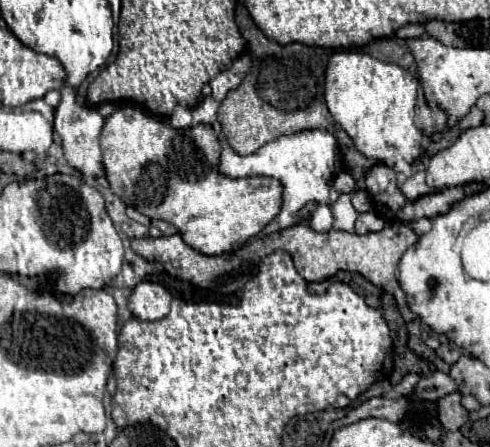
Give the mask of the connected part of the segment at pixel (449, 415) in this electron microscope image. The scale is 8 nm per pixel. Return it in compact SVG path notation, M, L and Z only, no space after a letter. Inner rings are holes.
M449 393L437 401L439 421L445 429L457 431L469 421L469 411L461 405L461 393Z

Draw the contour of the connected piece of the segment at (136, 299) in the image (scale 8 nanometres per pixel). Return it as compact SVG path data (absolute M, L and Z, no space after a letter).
M151 281L139 283L129 297L131 313L143 321L163 319L169 313L169 305L171 293L163 285Z

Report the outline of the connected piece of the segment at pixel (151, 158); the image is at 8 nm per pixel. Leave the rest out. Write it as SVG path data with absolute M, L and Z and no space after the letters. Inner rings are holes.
M125 105L105 119L101 131L101 149L111 191L129 207L175 225L183 241L199 253L221 255L237 251L249 237L257 235L281 211L283 187L277 179L263 175L231 179L219 171L221 143L211 125L195 125L179 131L151 116L141 107Z

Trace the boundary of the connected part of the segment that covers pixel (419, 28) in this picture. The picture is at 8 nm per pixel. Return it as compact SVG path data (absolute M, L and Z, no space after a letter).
M403 25L403 27L397 31L397 37L401 37L401 39L421 37L421 35L425 35L425 25Z

